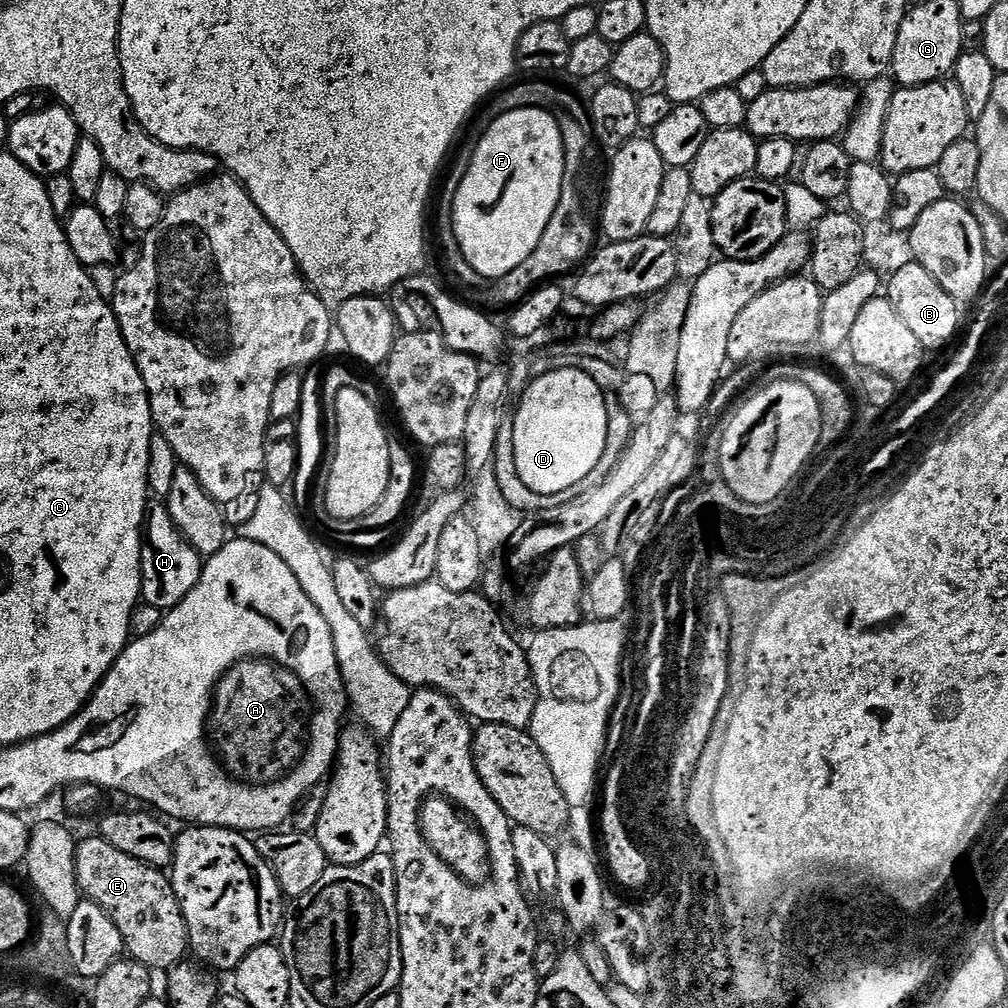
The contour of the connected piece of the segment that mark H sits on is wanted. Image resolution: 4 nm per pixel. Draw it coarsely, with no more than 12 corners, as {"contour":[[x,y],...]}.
{"contour":[[164,502],[144,511],[140,595],[178,606],[200,580],[202,557]]}

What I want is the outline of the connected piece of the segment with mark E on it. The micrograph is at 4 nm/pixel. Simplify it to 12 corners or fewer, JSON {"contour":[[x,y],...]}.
{"contour":[[92,834],[76,885],[127,955],[169,970],[189,955],[172,881]]}

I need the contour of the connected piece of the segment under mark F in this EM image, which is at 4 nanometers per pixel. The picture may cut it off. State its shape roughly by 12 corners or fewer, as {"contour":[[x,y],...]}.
{"contour":[[545,108],[487,126],[452,196],[477,277],[522,266],[561,195]]}

